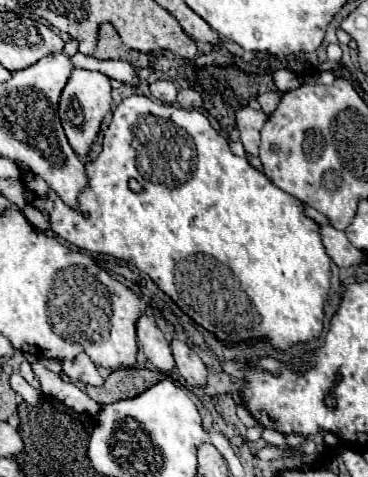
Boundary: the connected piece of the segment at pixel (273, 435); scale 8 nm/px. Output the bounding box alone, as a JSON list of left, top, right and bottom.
[262,428,288,450]

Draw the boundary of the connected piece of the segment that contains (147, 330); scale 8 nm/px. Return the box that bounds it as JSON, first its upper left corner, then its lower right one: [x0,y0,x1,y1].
[136,314,174,374]

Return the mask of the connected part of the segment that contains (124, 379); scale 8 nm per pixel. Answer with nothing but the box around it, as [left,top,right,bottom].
[86,368,162,404]

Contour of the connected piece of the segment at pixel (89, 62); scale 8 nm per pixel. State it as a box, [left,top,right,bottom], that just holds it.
[74,54,140,88]

